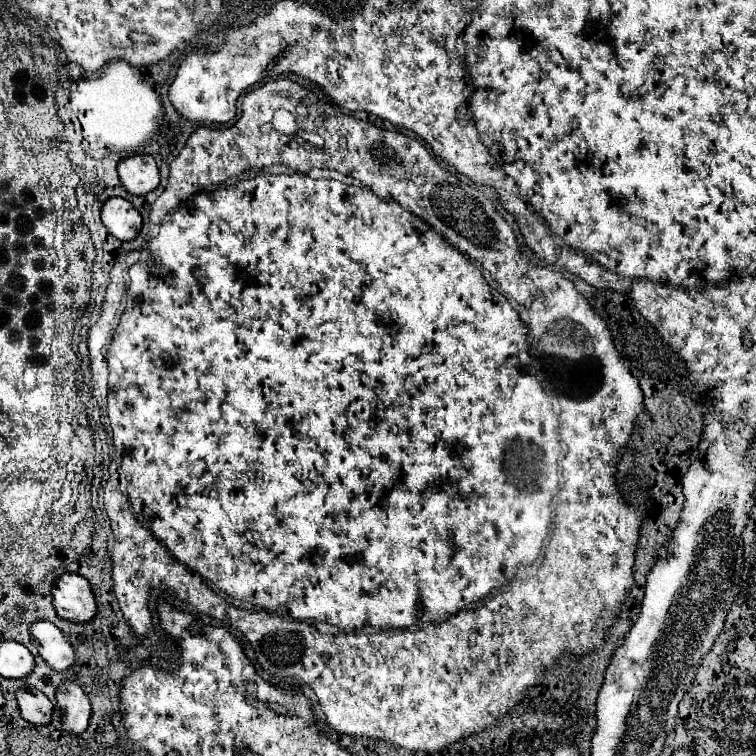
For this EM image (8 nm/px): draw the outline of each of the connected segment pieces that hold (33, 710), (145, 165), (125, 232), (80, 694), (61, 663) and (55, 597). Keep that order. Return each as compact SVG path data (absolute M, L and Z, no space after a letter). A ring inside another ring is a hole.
M18 690L16 700L18 700L20 714L24 720L28 720L36 726L50 724L52 714L54 714L54 706L40 690Z
M138 154L120 160L118 174L122 186L136 196L144 196L158 188L160 184L160 172L156 166L156 160L150 154Z
M110 198L104 202L102 222L108 232L122 242L134 240L142 228L140 212L132 206L132 202L124 198Z
M62 682L56 688L56 702L62 710L62 724L68 732L82 734L92 714L90 700L76 682Z
M38 620L30 628L32 638L36 642L36 648L40 656L46 660L46 664L58 672L68 670L74 664L74 650L64 638L64 634L48 620Z
M64 574L52 590L52 604L60 618L70 622L90 622L96 616L96 600L86 578L80 574Z

